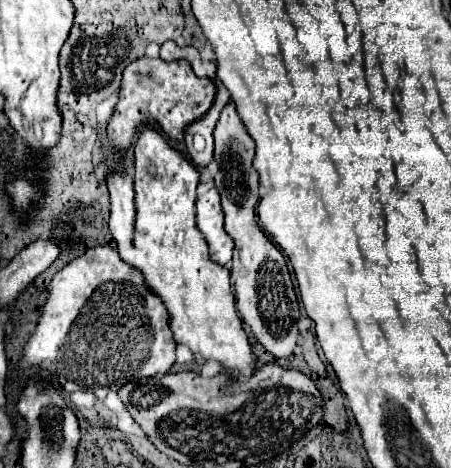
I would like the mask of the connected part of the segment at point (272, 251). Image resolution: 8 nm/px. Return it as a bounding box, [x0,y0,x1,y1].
[215,103,301,359]

